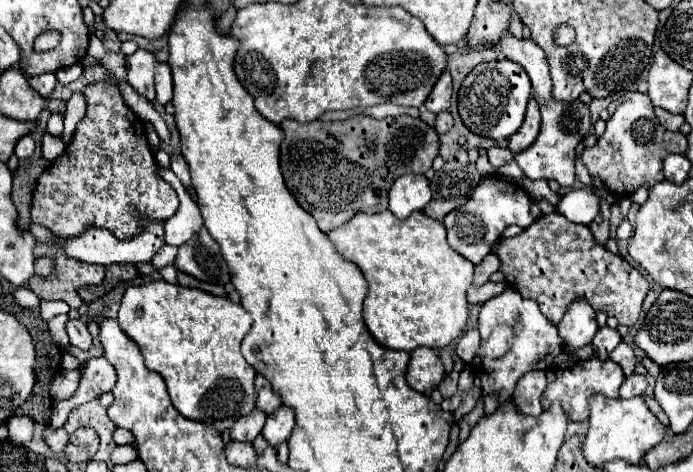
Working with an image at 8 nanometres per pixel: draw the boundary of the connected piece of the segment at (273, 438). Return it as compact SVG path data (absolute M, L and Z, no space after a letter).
M281 404L275 412L271 412L267 416L267 424L263 428L263 436L267 438L267 442L271 446L277 446L279 442L285 442L293 430L293 424L295 424L295 412L291 406L285 406Z

